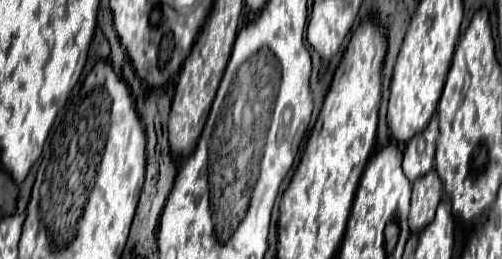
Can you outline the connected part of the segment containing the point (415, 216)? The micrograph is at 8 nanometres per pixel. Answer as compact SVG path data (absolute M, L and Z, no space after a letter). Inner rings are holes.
M435 169L413 181L411 213L409 213L411 231L421 231L425 225L433 221L439 199L441 199L441 179Z

